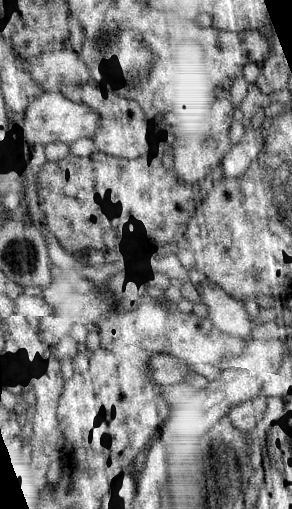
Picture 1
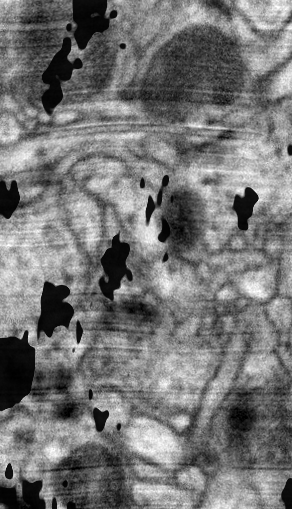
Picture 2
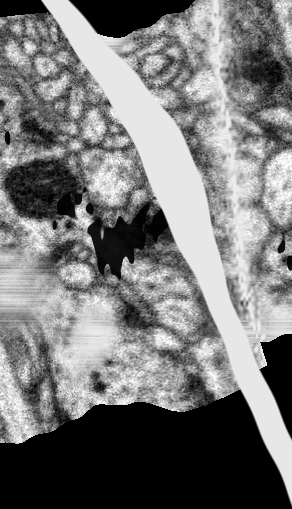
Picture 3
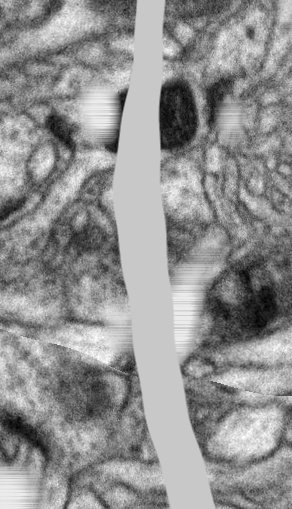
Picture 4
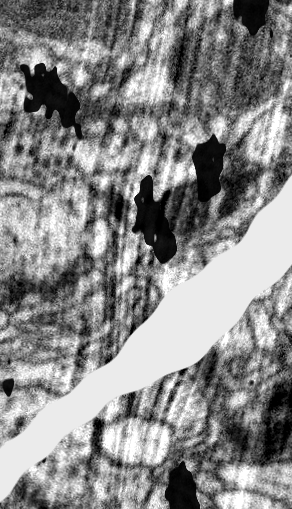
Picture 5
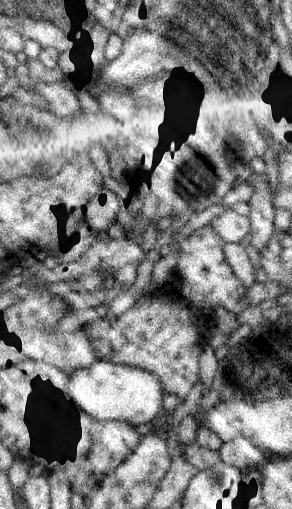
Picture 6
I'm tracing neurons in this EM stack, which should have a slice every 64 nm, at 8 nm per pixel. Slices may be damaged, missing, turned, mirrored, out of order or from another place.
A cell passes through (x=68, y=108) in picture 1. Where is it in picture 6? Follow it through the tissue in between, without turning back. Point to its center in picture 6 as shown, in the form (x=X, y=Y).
(x=107, y=391)

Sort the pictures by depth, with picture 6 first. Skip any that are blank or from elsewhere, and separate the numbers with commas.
6, 5, 4, 3, 2, 1

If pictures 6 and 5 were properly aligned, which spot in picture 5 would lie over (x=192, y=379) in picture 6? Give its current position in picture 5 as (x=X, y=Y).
(x=198, y=430)

